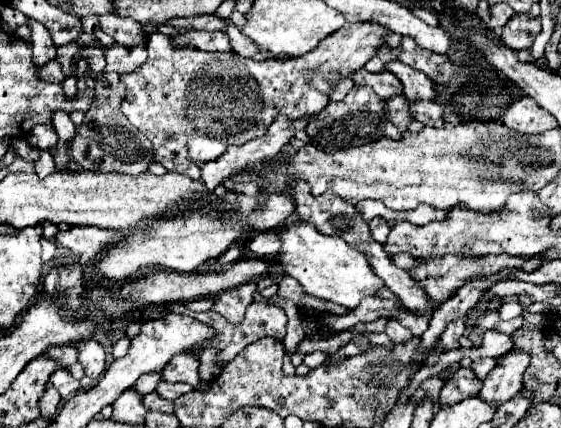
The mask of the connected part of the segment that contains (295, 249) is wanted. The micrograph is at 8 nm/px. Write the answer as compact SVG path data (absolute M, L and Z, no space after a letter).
M303 221L289 223L279 233L279 237L283 245L281 245L277 261L283 265L283 271L295 277L303 285L305 293L313 297L355 309L361 303L361 299L375 297L377 291L385 285L383 279L379 279L373 273L367 257L361 251L355 251L355 247L351 247L339 237L319 233L309 223L303 223Z

